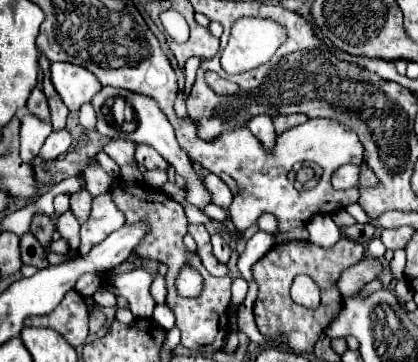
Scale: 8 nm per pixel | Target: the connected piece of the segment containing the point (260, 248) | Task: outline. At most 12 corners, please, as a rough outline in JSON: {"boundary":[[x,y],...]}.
{"boundary":[[258,230],[238,258],[244,280],[252,266],[274,246],[274,234]]}

